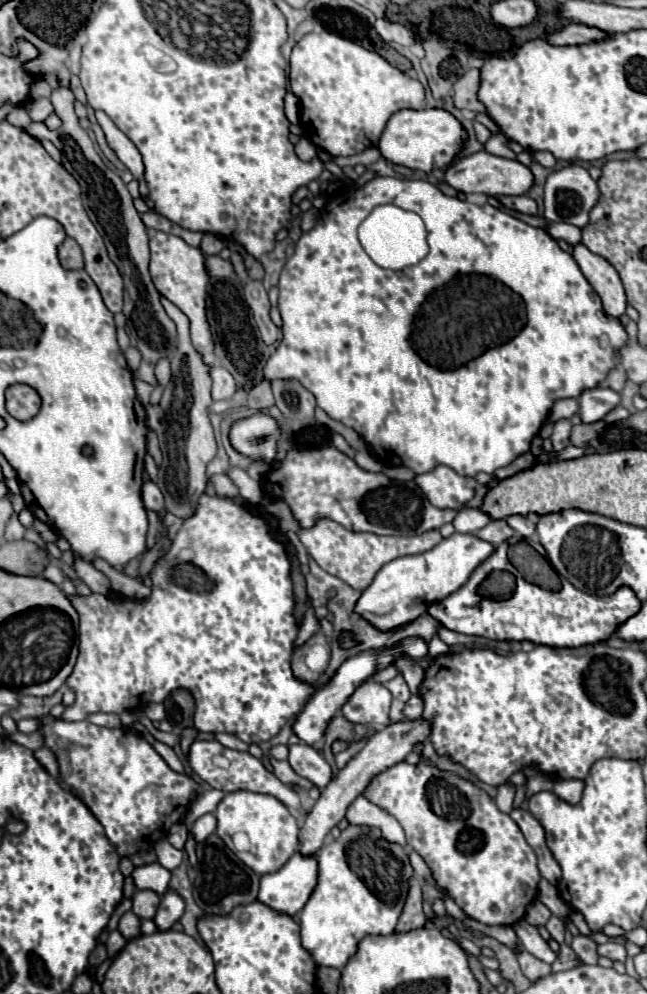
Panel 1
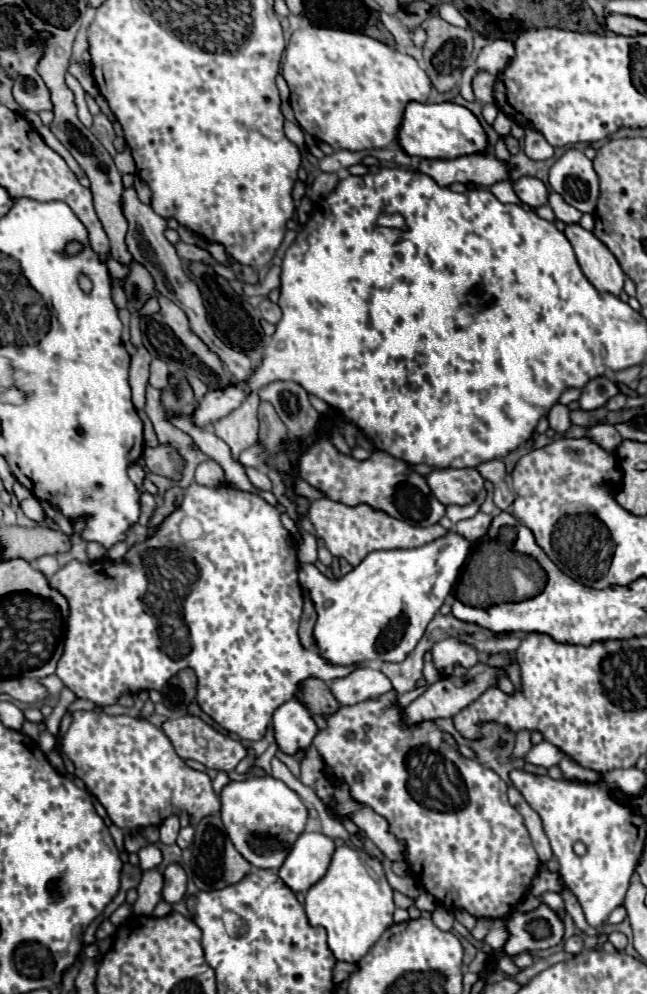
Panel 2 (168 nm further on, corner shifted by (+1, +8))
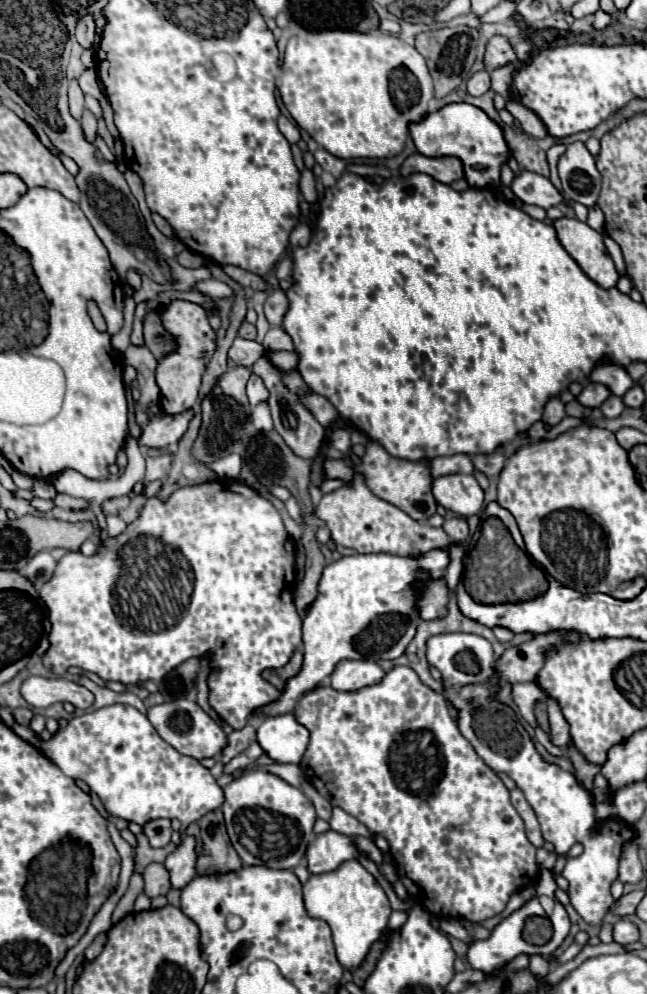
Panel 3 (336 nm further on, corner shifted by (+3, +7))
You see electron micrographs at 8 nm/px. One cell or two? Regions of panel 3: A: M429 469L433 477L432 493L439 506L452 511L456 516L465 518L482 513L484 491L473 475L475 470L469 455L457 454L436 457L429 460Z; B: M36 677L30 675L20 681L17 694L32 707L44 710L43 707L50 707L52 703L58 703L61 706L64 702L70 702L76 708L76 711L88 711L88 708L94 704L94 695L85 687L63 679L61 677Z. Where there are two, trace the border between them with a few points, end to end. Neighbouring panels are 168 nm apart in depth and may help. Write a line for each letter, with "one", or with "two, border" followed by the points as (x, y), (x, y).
A: two, border (472, 474), (453, 472), (433, 478)
B: one

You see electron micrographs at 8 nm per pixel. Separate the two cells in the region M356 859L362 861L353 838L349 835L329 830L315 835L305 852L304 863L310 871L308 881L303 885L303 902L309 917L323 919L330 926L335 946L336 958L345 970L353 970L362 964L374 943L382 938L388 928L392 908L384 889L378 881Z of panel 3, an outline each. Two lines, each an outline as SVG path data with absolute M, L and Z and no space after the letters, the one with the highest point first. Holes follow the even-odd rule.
M329 830L315 835L306 849L304 863L310 874L319 875L334 871L341 863L350 859L362 861L353 838Z
M356 859L341 863L328 873L310 874L303 885L303 902L308 916L328 923L336 958L345 970L359 967L368 951L388 928L393 910L386 896L378 881Z

